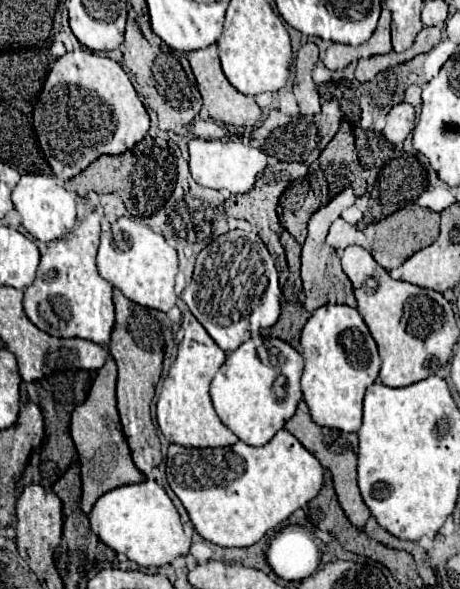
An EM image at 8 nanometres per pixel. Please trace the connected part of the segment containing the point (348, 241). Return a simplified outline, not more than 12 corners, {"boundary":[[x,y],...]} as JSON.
{"boundary":[[399,209],[359,231],[341,217],[327,245],[369,249],[391,271],[439,237],[439,213]]}

